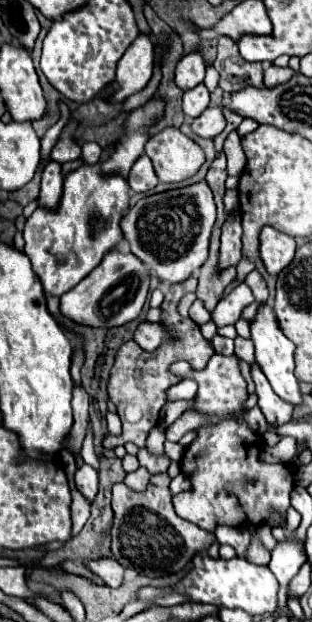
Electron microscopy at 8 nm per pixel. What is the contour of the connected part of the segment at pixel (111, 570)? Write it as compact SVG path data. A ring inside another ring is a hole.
M94 559L92 563L84 563L86 569L90 569L94 575L98 575L104 583L118 587L122 583L124 567L118 565L114 559Z

